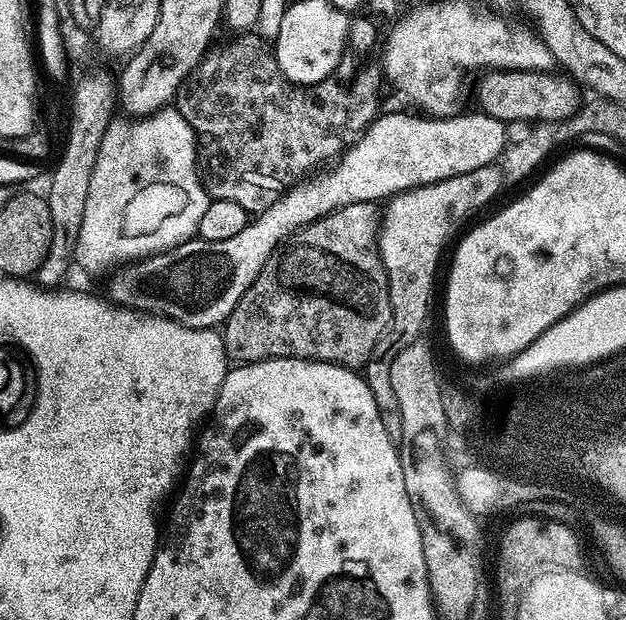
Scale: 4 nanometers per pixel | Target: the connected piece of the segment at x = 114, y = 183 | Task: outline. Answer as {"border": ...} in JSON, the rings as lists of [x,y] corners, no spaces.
{"border":[[[174,106],[160,109],[152,116],[145,116],[137,119],[129,128],[124,128],[120,133],[109,134],[104,139],[104,144],[97,155],[97,162],[90,174],[89,193],[86,199],[86,210],[82,219],[82,226],[78,232],[75,250],[75,263],[85,268],[88,272],[96,272],[99,268],[104,268],[107,264],[115,262],[128,262],[133,258],[143,258],[153,256],[155,252],[169,252],[171,248],[176,248],[179,244],[185,244],[187,240],[193,239],[198,230],[198,222],[202,222],[202,214],[206,211],[209,202],[209,194],[202,183],[201,173],[198,171],[197,155],[197,134],[192,125],[188,123],[183,112],[178,111]]]}

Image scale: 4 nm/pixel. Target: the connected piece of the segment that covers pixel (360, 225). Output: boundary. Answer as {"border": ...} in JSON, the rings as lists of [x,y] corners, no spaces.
{"border":[[[369,202],[342,206],[322,218],[310,222],[306,227],[299,228],[291,236],[285,237],[283,243],[270,254],[266,266],[262,266],[258,278],[254,278],[254,282],[248,287],[246,294],[242,294],[242,298],[238,298],[238,306],[234,306],[234,310],[222,325],[222,335],[224,349],[233,365],[253,364],[274,358],[294,358],[295,360],[320,360],[324,364],[340,364],[343,368],[360,370],[367,365],[368,359],[372,357],[374,346],[384,337],[385,332],[389,331],[391,323],[392,310],[387,274],[382,266],[378,243],[378,208],[375,203]]]}

